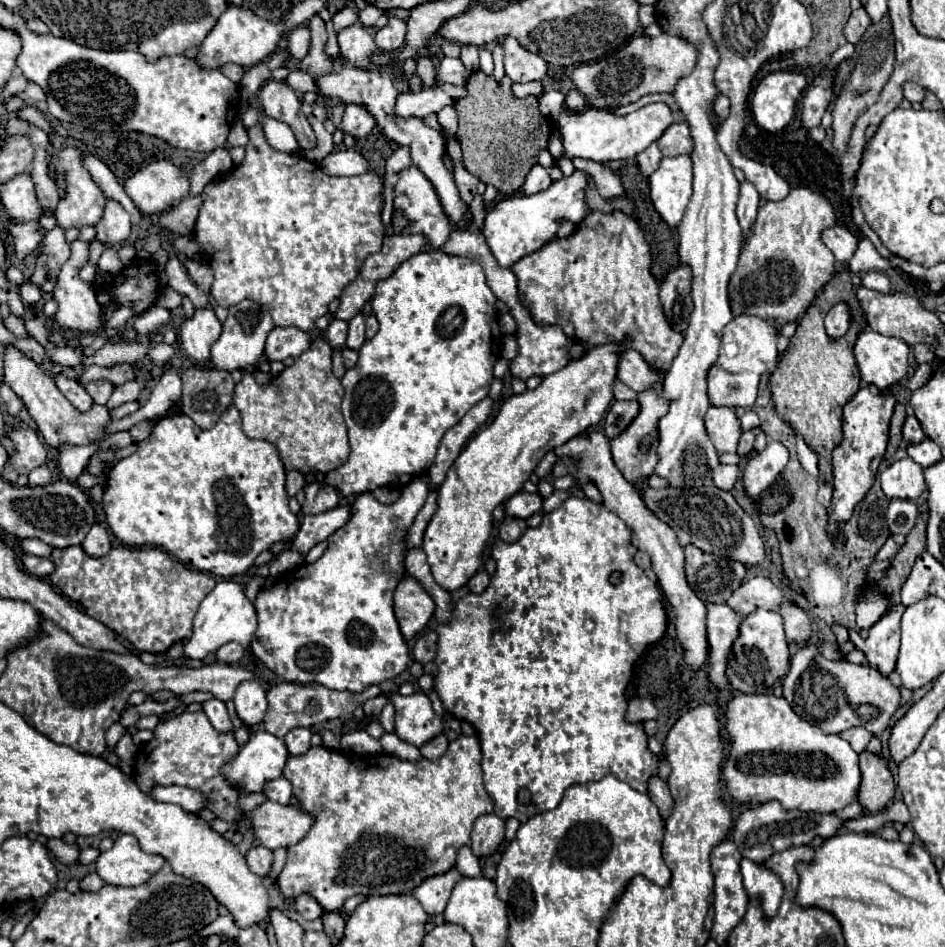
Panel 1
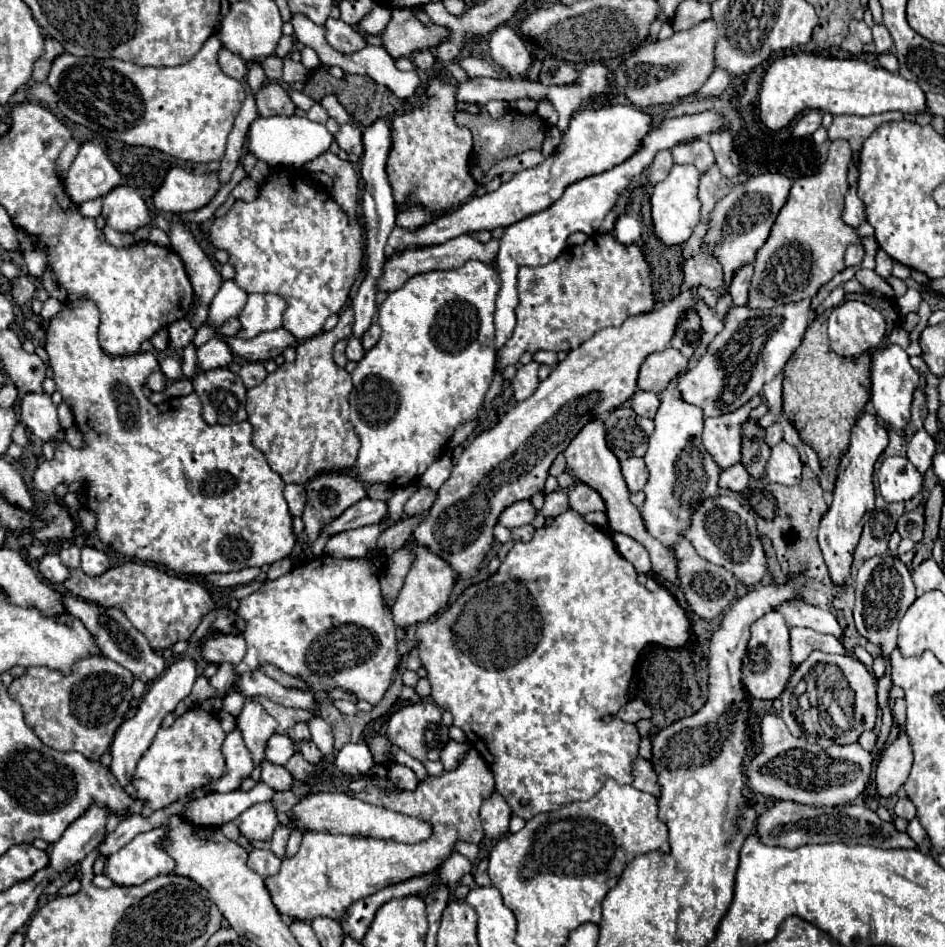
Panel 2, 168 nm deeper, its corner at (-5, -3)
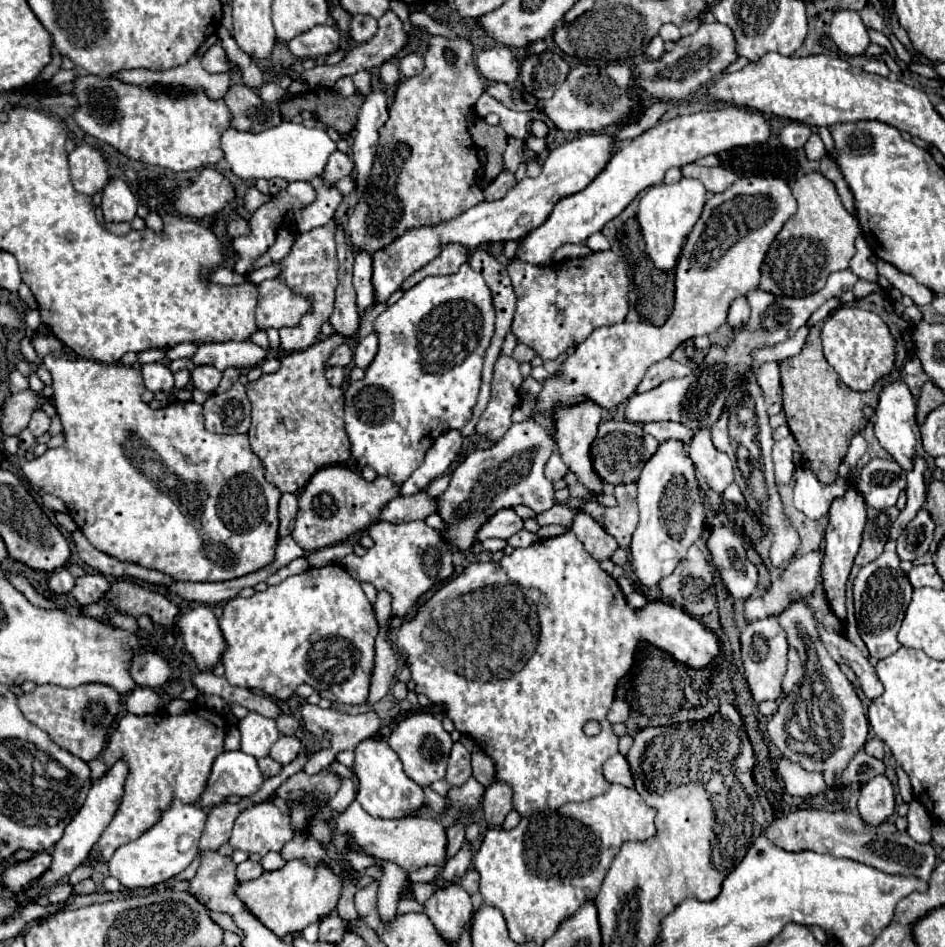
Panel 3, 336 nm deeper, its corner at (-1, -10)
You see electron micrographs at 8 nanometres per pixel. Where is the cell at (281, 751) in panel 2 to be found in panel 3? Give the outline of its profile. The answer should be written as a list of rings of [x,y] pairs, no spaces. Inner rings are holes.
[[[283,735],[283,737],[279,737],[279,741],[271,747],[271,757],[275,759],[275,761],[279,761],[281,765],[287,765],[289,761],[293,761],[297,755],[299,755],[299,747],[301,747],[301,743],[299,743],[299,739],[295,737],[295,735],[291,735],[291,737],[287,737],[287,735]]]

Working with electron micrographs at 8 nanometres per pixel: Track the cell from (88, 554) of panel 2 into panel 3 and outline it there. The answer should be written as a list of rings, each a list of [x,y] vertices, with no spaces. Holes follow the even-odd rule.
[[[89,573],[85,577],[79,577],[71,595],[77,603],[81,605],[89,605],[89,603],[97,603],[101,599],[105,599],[105,595],[109,593],[109,583],[101,573]]]

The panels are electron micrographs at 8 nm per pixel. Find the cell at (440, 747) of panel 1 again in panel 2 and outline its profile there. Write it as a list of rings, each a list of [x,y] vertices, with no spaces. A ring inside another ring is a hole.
[[[449,740],[447,746],[441,750],[441,762],[443,762],[445,770],[453,770],[459,764],[459,760],[467,748],[469,748],[469,744],[459,744],[459,742]]]

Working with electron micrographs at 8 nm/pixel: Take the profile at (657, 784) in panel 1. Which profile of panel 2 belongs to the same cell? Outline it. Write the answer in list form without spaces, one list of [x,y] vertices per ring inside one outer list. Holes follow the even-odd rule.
[[[637,760],[635,762],[635,780],[633,780],[633,786],[637,790],[643,790],[643,792],[649,792],[653,796],[661,796],[661,786],[659,786],[659,778],[657,778],[657,772],[653,770],[653,764],[647,762],[647,760]]]

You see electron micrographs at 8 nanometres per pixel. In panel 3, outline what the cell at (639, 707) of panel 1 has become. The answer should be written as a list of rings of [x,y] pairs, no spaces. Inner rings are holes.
[[[615,699],[609,713],[607,713],[607,721],[609,723],[625,723],[627,717],[629,717],[629,705],[621,699]]]

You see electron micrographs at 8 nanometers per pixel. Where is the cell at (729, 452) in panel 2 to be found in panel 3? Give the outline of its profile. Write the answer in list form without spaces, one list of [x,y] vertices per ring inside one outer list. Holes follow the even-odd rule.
[[[699,429],[689,445],[689,457],[699,475],[705,477],[705,483],[715,491],[723,493],[733,483],[733,463],[731,459],[717,451],[709,429]]]

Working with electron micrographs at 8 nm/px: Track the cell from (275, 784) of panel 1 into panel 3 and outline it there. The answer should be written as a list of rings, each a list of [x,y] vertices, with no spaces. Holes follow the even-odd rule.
[[[261,757],[257,763],[259,763],[259,769],[265,777],[279,775],[279,771],[281,771],[281,765],[277,765],[277,761],[273,761],[271,757]]]

